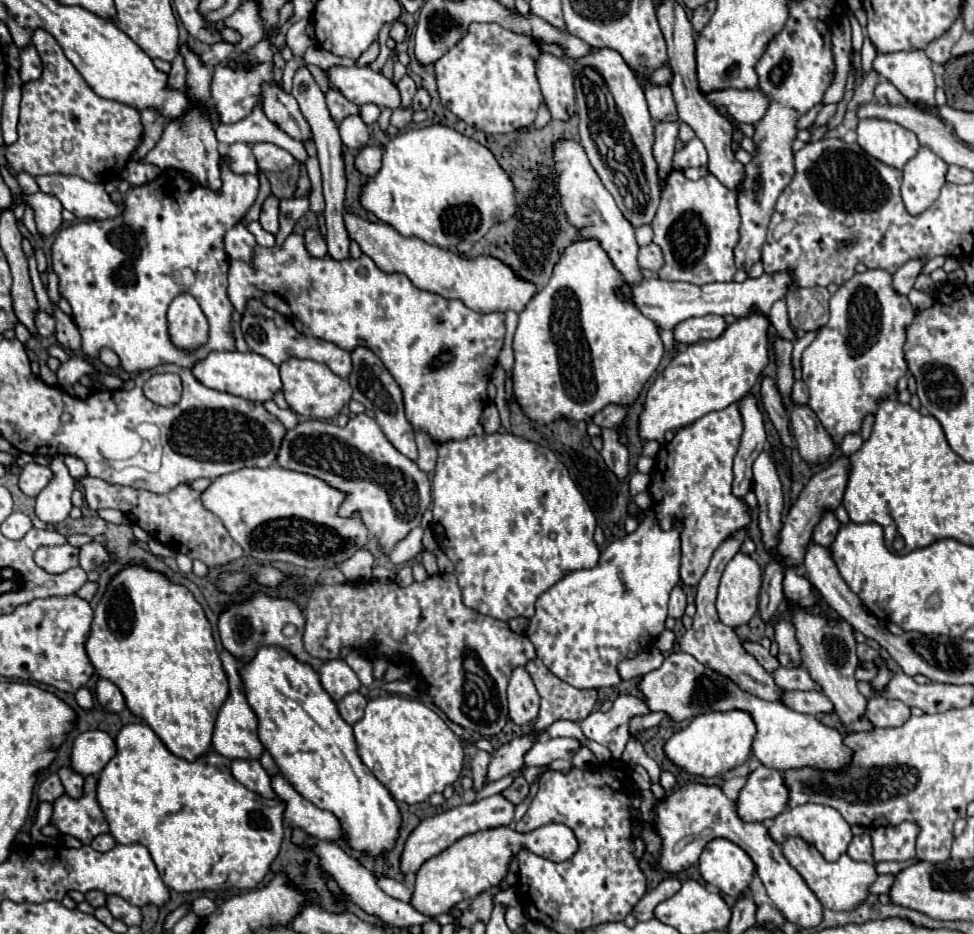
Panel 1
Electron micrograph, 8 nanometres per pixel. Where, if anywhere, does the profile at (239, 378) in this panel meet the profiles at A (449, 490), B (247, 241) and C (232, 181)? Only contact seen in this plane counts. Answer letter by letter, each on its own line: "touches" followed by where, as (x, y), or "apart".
A: apart
B: apart
C: touches (211, 352)

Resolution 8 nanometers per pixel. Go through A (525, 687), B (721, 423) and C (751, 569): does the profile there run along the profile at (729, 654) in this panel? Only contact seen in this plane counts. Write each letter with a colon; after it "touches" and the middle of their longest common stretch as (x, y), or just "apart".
A: apart
B: touches (715, 551)
C: touches (717, 593)

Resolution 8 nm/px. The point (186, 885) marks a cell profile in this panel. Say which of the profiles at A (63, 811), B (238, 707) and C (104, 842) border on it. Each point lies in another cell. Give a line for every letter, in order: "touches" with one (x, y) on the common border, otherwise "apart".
A: touches (99, 804)
B: touches (221, 755)
C: touches (113, 837)

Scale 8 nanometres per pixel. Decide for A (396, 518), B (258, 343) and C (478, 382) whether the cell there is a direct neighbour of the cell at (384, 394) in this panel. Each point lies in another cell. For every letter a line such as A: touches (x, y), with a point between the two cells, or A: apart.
A: touches (391, 442)
B: touches (351, 364)
C: touches (392, 377)

